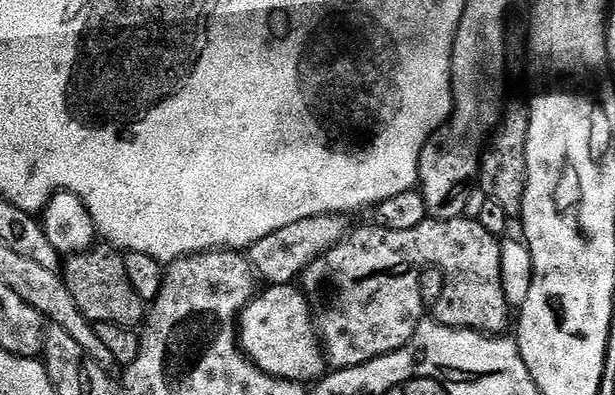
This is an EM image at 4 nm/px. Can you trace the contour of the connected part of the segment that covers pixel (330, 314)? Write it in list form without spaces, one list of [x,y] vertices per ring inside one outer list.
[[[461,217],[459,219],[425,219],[422,225],[417,225],[414,229],[405,229],[394,233],[394,229],[382,229],[375,225],[360,227],[351,232],[347,239],[343,239],[334,249],[327,251],[322,257],[318,257],[309,265],[302,276],[302,290],[308,297],[308,304],[312,306],[312,318],[316,324],[316,330],[322,340],[322,346],[326,352],[326,359],[333,368],[357,367],[363,363],[369,363],[371,359],[377,359],[383,355],[389,355],[402,348],[415,337],[416,329],[422,322],[420,310],[424,307],[424,299],[420,296],[420,282],[424,279],[423,267],[433,267],[440,274],[440,296],[436,299],[436,315],[445,327],[455,327],[457,329],[467,329],[479,331],[488,337],[496,337],[508,323],[508,310],[510,304],[504,286],[502,285],[502,257],[500,256],[501,240],[495,235],[491,235],[487,227],[483,227],[475,218]]]

